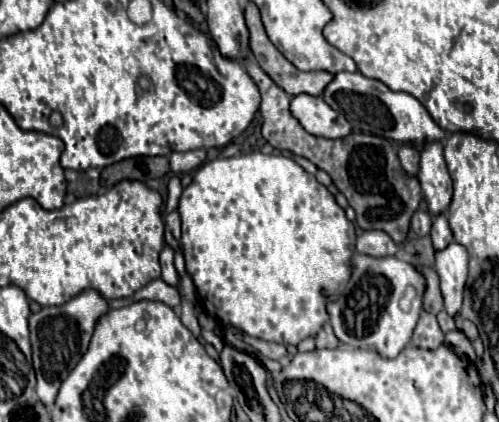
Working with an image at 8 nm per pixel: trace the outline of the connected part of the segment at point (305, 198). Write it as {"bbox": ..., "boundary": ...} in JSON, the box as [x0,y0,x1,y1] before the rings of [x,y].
{"bbox":[178,151,356,346],"boundary":[[[253,151],[230,158],[220,156],[212,162],[206,162],[204,166],[198,168],[192,182],[184,188],[184,192],[180,196],[178,212],[180,212],[180,220],[182,220],[180,242],[182,242],[182,250],[184,250],[186,272],[194,282],[194,288],[196,288],[196,294],[198,294],[198,300],[200,300],[202,308],[210,316],[218,318],[222,324],[238,328],[240,332],[244,332],[248,336],[278,342],[278,344],[284,344],[284,346],[288,346],[288,344],[296,346],[304,338],[314,338],[318,334],[318,330],[330,320],[326,304],[328,304],[328,300],[330,302],[338,300],[338,296],[344,292],[344,288],[350,280],[350,274],[352,274],[352,262],[350,260],[352,260],[352,254],[354,254],[356,232],[354,232],[354,224],[346,218],[344,210],[336,204],[336,200],[328,192],[328,188],[322,186],[312,174],[308,174],[292,158],[281,153],[264,154],[260,151]]]}

